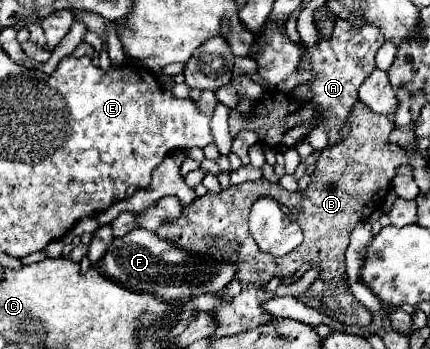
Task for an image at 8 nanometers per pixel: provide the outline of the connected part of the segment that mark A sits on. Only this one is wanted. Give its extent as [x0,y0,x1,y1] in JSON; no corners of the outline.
[230,18,384,148]

